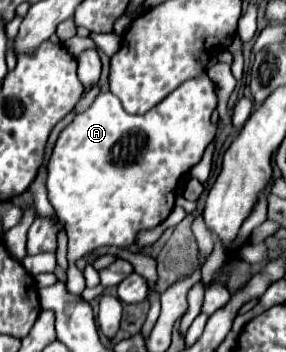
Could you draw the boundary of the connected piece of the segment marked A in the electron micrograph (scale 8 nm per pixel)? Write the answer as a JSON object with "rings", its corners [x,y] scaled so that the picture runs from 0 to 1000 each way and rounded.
{"rings":[[[692,216],[678,227],[657,227],[643,239],[629,239],[601,267],[587,267],[552,301],[538,301],[531,313],[517,313],[510,324],[497,330],[469,330],[469,324],[448,324],[420,284],[392,267],[392,261],[350,261],[322,301],[308,313],[294,313],[287,324],[273,324],[203,386],[203,403],[189,415],[189,438],[175,449],[175,466],[168,466],[168,511],[161,511],[161,534],[168,534],[168,568],[175,580],[189,585],[196,597],[196,614],[203,625],[224,636],[224,653],[231,653],[231,670],[238,670],[238,750],[259,750],[266,739],[280,733],[301,733],[315,727],[329,710],[357,705],[357,699],[413,699],[413,705],[441,705],[441,699],[462,699],[476,693],[476,676],[490,659],[503,653],[531,653],[545,648],[559,631],[573,631],[587,619],[587,608],[601,602],[608,591],[608,563],[615,563],[615,523],[622,511],[678,472],[699,460],[706,438],[713,438],[713,420],[741,403],[741,392],[755,386],[755,352],[741,352],[741,318],[755,307],[755,250],[748,239],[727,227],[727,216]]]}

